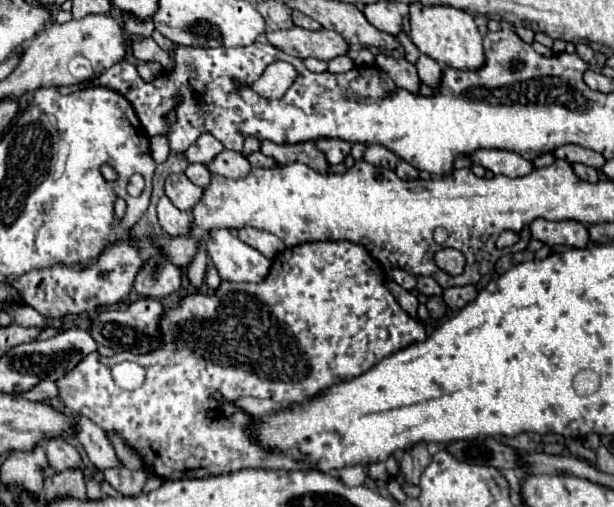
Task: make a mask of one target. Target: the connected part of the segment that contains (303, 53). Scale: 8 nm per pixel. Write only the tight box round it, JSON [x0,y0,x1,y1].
[264,26,348,62]

